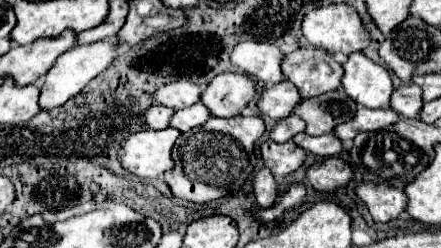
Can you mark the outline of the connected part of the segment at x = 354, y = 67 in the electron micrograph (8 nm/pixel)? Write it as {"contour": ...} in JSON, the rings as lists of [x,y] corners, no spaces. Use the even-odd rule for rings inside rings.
{"contour":[[[362,52],[350,54],[344,64],[342,88],[352,100],[366,108],[390,108],[390,96],[394,92],[390,72]]]}

